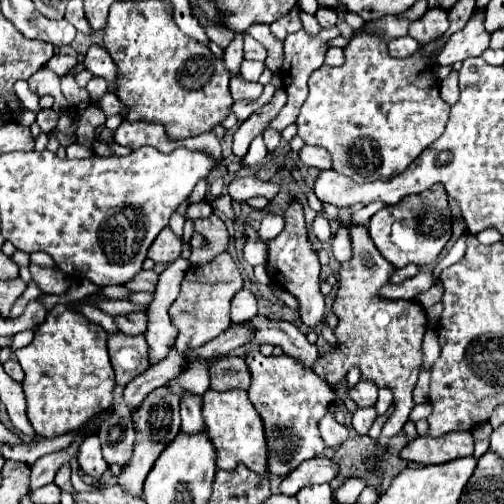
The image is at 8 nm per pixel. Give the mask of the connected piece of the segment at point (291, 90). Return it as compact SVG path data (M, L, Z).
M334 26L334 28L322 28L318 34L308 34L304 30L298 30L296 34L290 34L286 40L284 40L284 64L282 64L282 78L284 78L284 90L288 94L288 102L286 106L280 110L280 114L268 124L268 128L274 128L278 132L282 132L286 126L294 124L296 118L298 118L298 112L300 112L300 106L304 104L306 96L308 96L308 78L314 70L318 70L322 64L324 64L324 56L326 56L326 50L330 48L328 42L332 38L340 36L340 30Z

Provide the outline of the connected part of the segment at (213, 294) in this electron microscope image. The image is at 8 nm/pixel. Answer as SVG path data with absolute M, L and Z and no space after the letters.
M222 252L216 256L216 260L208 262L206 268L188 268L184 280L182 280L182 290L176 302L170 306L170 316L172 322L178 328L178 338L176 338L176 350L180 354L190 354L190 348L200 348L224 330L230 328L230 300L232 296L242 288L242 276L240 270L236 268L236 262L228 252Z

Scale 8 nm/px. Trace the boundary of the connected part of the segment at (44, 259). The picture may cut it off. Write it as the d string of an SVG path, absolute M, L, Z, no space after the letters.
M32 252L30 262L36 266L42 266L42 268L54 268L54 260L46 252Z

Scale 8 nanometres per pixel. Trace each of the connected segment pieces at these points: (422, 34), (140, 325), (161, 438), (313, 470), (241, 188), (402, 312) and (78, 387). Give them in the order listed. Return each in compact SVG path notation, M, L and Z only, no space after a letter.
M432 8L412 24L408 34L420 44L428 44L440 38L446 30L448 30L448 14L442 8Z
M134 312L134 314L128 314L128 316L116 316L114 320L120 326L120 330L124 334L130 334L130 336L144 334L146 326L148 326L148 318L142 312Z
M166 386L158 388L156 392L150 392L148 398L144 400L144 404L140 406L138 412L134 412L134 428L136 428L136 442L134 442L134 454L130 458L130 462L122 468L122 472L116 476L118 486L128 492L134 498L142 496L142 484L148 476L148 472L152 470L154 462L158 460L158 456L162 454L162 450L166 448L166 444L170 444L176 434L180 432L180 408L178 408L178 396L172 396L172 392L166 390Z
M312 458L300 464L300 468L296 468L292 474L288 474L282 480L280 490L282 494L294 496L300 488L310 484L328 484L338 474L340 474L340 466L334 464L330 458Z
M238 176L228 186L228 194L236 202L246 202L252 196L264 196L268 200L274 200L278 192L280 192L278 184L260 180L258 176Z
M352 226L348 230L354 258L350 262L344 262L340 268L340 290L332 308L338 316L338 326L334 328L338 344L334 346L334 350L326 350L326 354L318 358L318 362L314 364L314 372L330 386L342 386L350 368L360 368L362 380L374 382L378 388L392 390L394 412L388 416L382 434L376 442L378 450L364 460L366 470L376 472L390 438L402 430L404 422L410 416L410 410L414 408L412 390L416 386L420 364L424 360L422 340L428 328L428 320L424 308L412 300L388 302L378 298L378 288L382 288L388 282L388 276L394 272L394 268L380 256L378 248L372 244L366 232L366 226Z
M88 322L88 332L44 332L42 328L44 328L44 324L38 326L32 344L28 344L28 346L16 350L14 354L16 354L16 358L18 358L18 362L20 362L22 370L24 370L22 388L24 388L26 404L28 404L28 408L26 408L28 420L30 420L30 424L34 426L36 434L40 434L40 436L44 436L44 438L56 438L56 436L62 436L64 432L70 432L70 430L74 430L74 428L80 428L80 424L88 422L96 412L100 412L100 408L108 408L108 406L112 404L112 388L114 388L116 382L114 382L114 370L112 370L112 364L110 364L110 358L108 358L108 346L106 346L108 334L104 332L104 328L100 328L100 326L92 324L92 322Z

